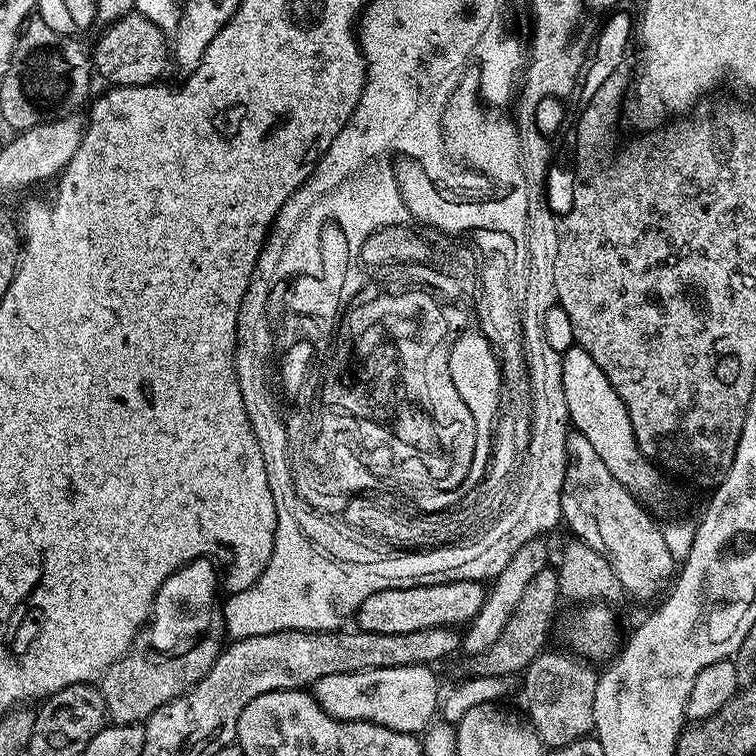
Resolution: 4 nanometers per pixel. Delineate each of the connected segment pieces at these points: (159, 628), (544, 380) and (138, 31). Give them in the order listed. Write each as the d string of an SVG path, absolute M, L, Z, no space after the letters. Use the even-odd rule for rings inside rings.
M201 558L184 564L158 590L152 603L150 623L146 628L151 651L165 652L177 656L205 635L212 624L212 607L216 604L216 584L218 588L218 568L211 559Z
M538 274L535 282L528 286L528 312L524 312L522 332L528 335L528 352L526 353L526 366L530 378L530 391L535 396L535 435L532 444L528 447L528 467L524 469L523 477L529 480L538 480L536 484L536 500L524 498L516 512L508 516L503 523L496 522L489 533L481 540L480 545L471 547L455 545L451 550L436 549L432 553L432 583L458 582L459 580L478 580L491 582L495 580L502 570L506 570L506 562L526 542L543 537L557 523L561 523L563 480L566 478L568 466L567 438L570 433L568 407L566 406L566 390L562 390L562 352L558 347L548 341L544 333L544 319L551 308L557 307L556 287L551 274Z
M130 11L113 24L103 29L104 33L96 40L96 45L90 48L90 64L95 75L100 76L112 86L134 88L138 84L154 84L160 76L170 68L170 40L150 18L141 12Z

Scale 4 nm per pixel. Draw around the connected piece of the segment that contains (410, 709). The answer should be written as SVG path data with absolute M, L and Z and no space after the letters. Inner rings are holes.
M426 664L358 670L350 674L326 674L310 691L326 714L336 720L361 720L390 730L420 734L433 723L442 696L436 693L436 676Z

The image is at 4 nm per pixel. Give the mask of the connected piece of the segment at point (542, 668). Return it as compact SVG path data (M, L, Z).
M545 650L524 669L524 704L528 707L527 723L532 725L545 749L570 746L570 742L591 737L594 722L594 690L598 672L591 663L571 655Z

